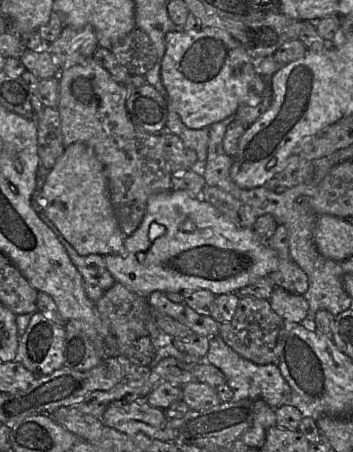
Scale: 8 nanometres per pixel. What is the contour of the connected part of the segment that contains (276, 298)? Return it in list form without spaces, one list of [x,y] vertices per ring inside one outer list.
[[[275,287],[268,300],[272,309],[288,324],[299,324],[307,317],[309,304],[303,295]]]

